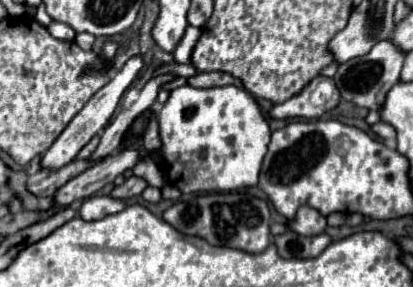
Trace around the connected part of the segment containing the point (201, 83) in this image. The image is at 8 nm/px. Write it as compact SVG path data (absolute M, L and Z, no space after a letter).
M197 72L195 76L187 78L187 82L195 88L207 88L207 86L225 86L225 84L235 84L241 86L237 78L233 78L227 72Z

